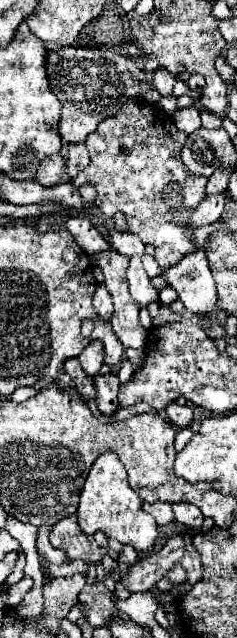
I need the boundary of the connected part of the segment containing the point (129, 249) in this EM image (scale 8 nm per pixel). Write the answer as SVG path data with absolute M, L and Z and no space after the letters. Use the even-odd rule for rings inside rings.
M116 229L110 231L112 235L112 247L118 249L122 255L126 257L132 257L132 255L138 255L142 257L144 255L144 243L138 241L138 237L134 237L134 233L118 233Z

